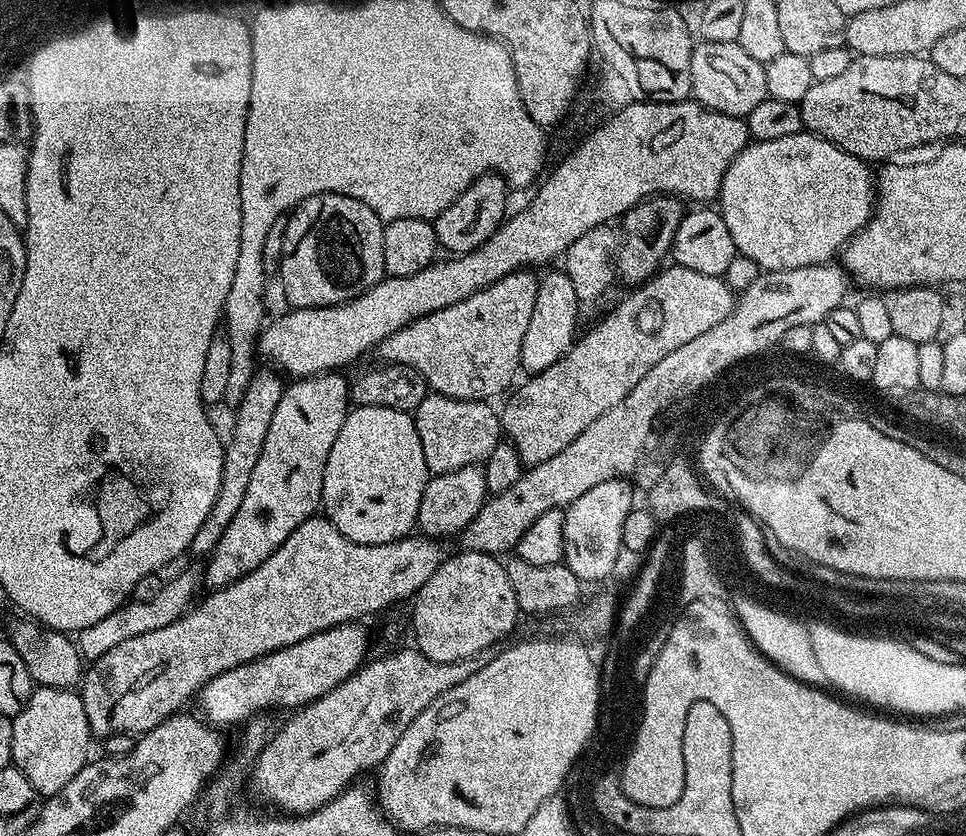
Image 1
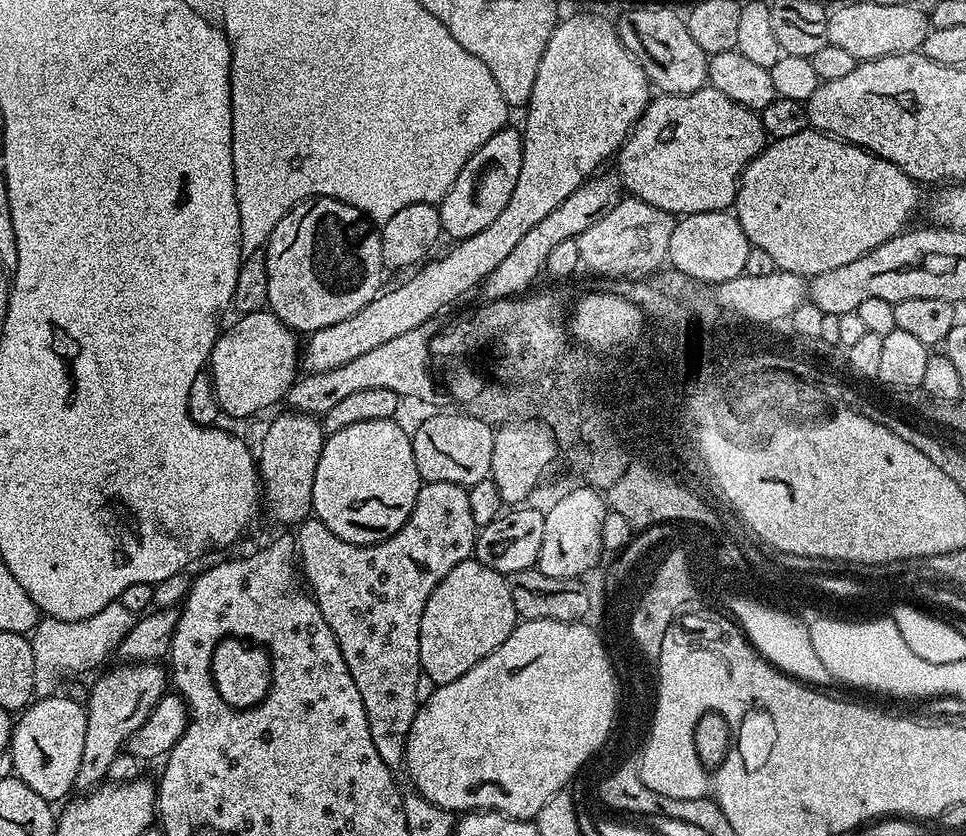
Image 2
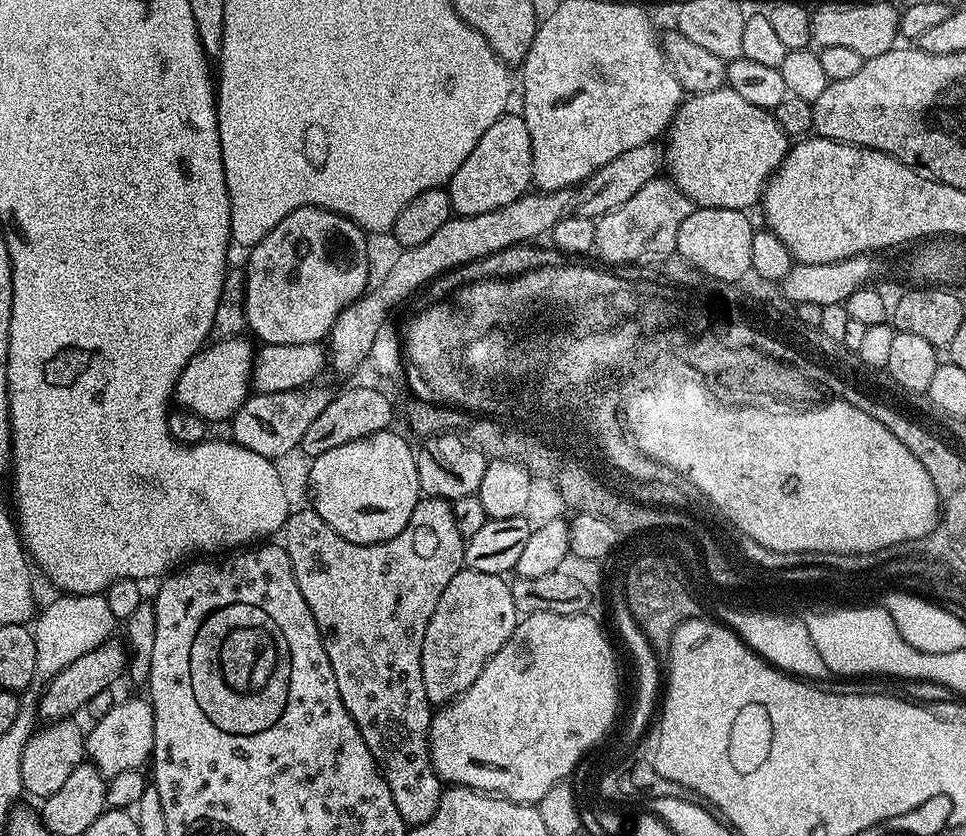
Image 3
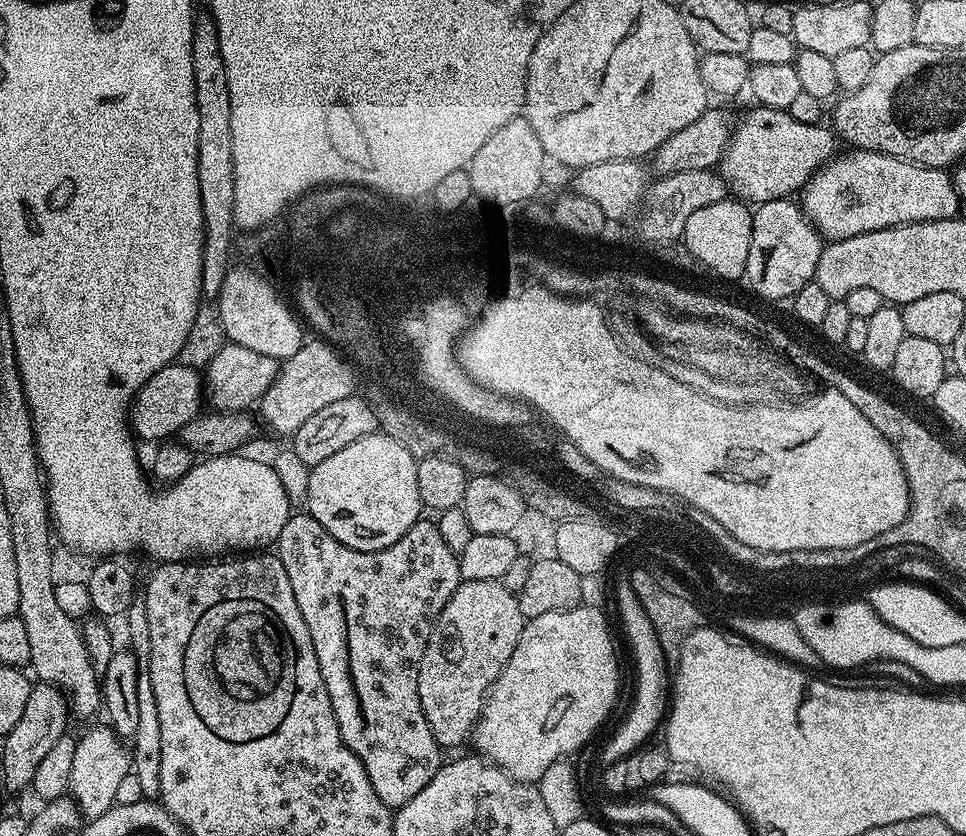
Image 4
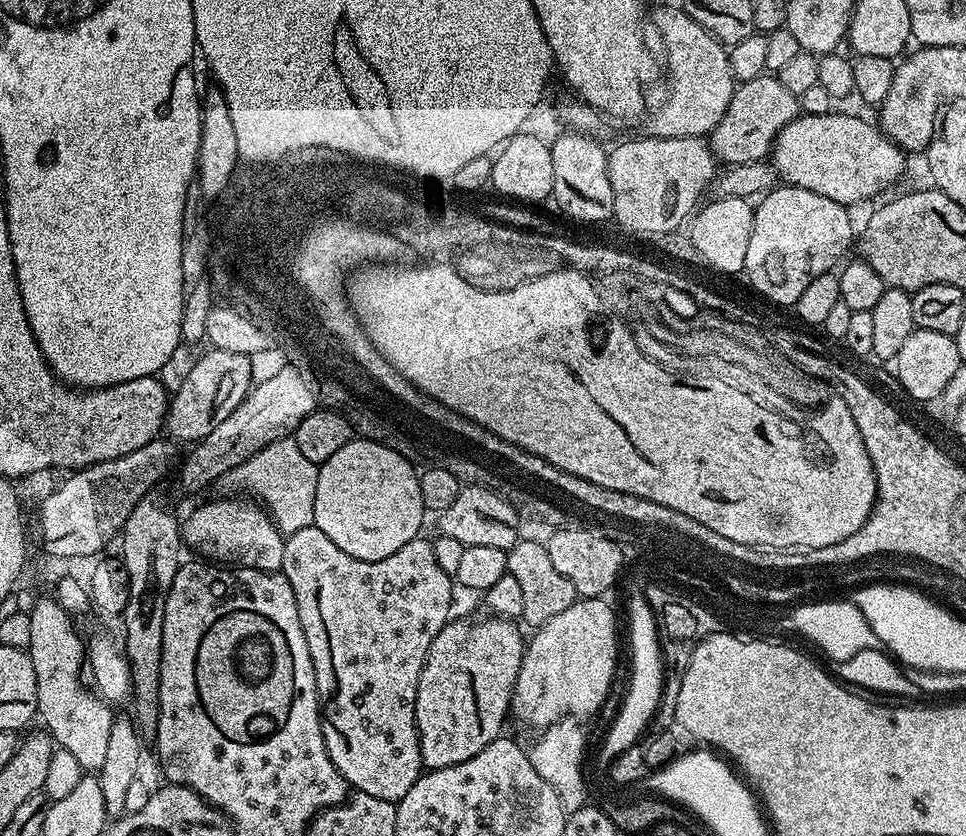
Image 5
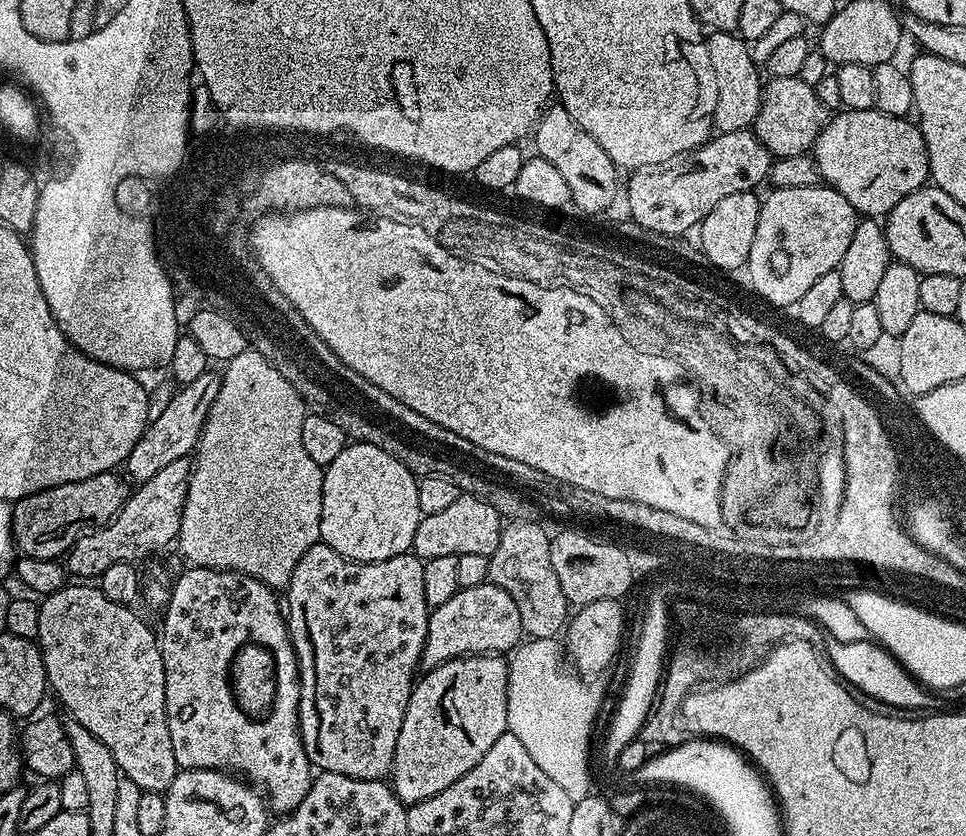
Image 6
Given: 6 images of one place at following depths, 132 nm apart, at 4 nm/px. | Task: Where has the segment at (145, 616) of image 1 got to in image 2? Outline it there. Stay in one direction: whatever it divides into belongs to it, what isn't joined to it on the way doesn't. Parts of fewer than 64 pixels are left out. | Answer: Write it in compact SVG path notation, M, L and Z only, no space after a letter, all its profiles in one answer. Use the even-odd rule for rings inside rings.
M120 603L102 606L98 614L81 620L59 620L53 616L41 619L30 633L34 666L36 667L36 690L40 696L53 695L52 683L59 668L69 668L72 672L84 672L87 668L99 669L104 658L119 647L132 628L134 614Z

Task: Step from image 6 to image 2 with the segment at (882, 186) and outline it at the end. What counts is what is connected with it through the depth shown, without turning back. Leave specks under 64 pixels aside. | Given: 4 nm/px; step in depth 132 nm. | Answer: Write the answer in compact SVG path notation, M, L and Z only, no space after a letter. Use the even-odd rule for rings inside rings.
M705 86L690 94L656 94L649 99L643 114L636 119L636 125L632 127L632 131L628 133L624 143L620 145L619 151L615 153L616 169L614 172L625 193L631 194L642 202L650 202L650 206L658 206L658 210L666 210L677 217L702 214L703 212L722 212L735 205L736 190L740 186L740 176L744 173L744 167L765 147L766 137L759 115L746 105L726 98L726 94L722 94L722 90Z

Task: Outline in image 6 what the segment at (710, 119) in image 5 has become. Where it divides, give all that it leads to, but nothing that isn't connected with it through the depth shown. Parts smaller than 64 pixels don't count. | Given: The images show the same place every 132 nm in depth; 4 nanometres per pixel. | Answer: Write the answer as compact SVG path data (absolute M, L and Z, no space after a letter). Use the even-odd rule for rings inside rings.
M709 31L708 64L716 75L716 124L720 132L743 132L756 123L762 95L761 69L752 60L751 47L736 32Z

